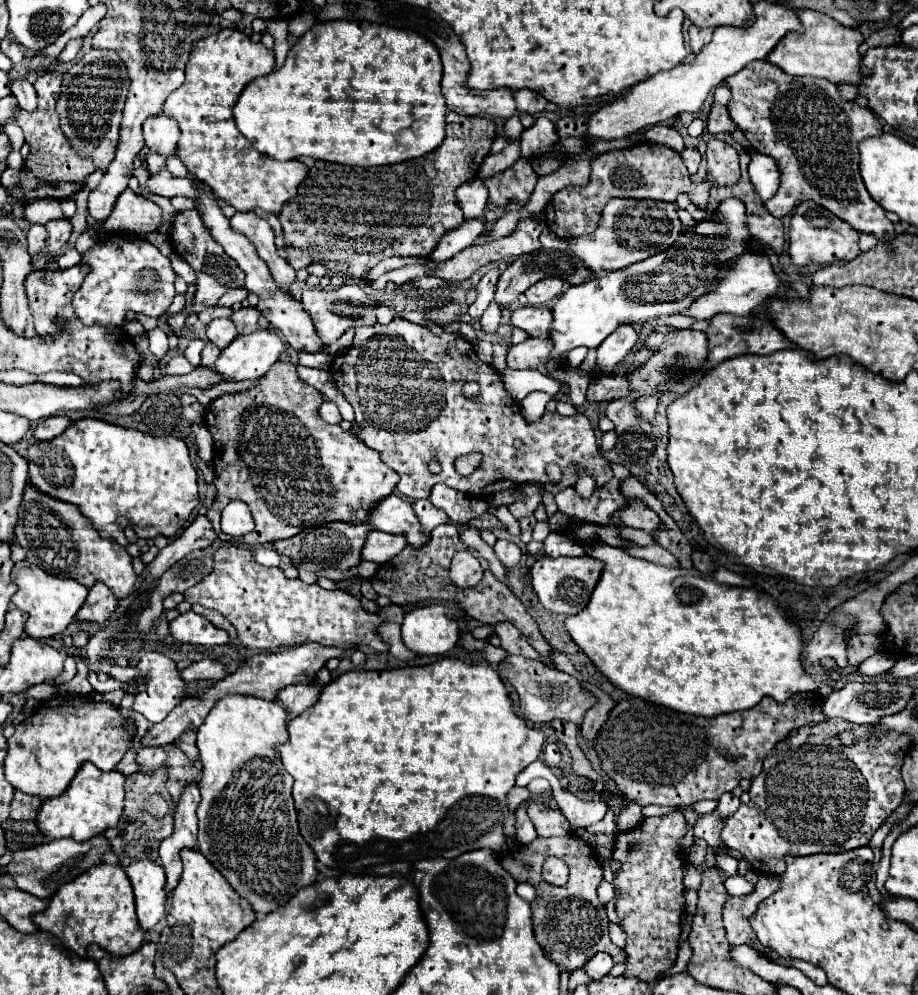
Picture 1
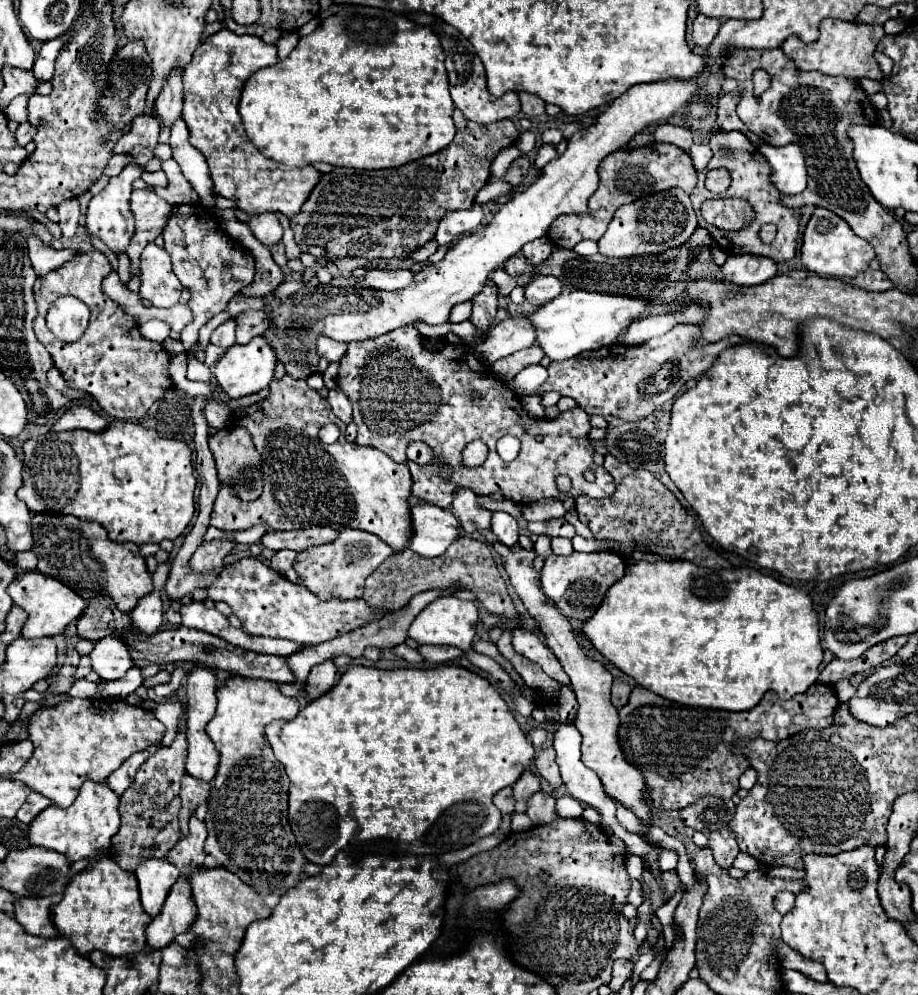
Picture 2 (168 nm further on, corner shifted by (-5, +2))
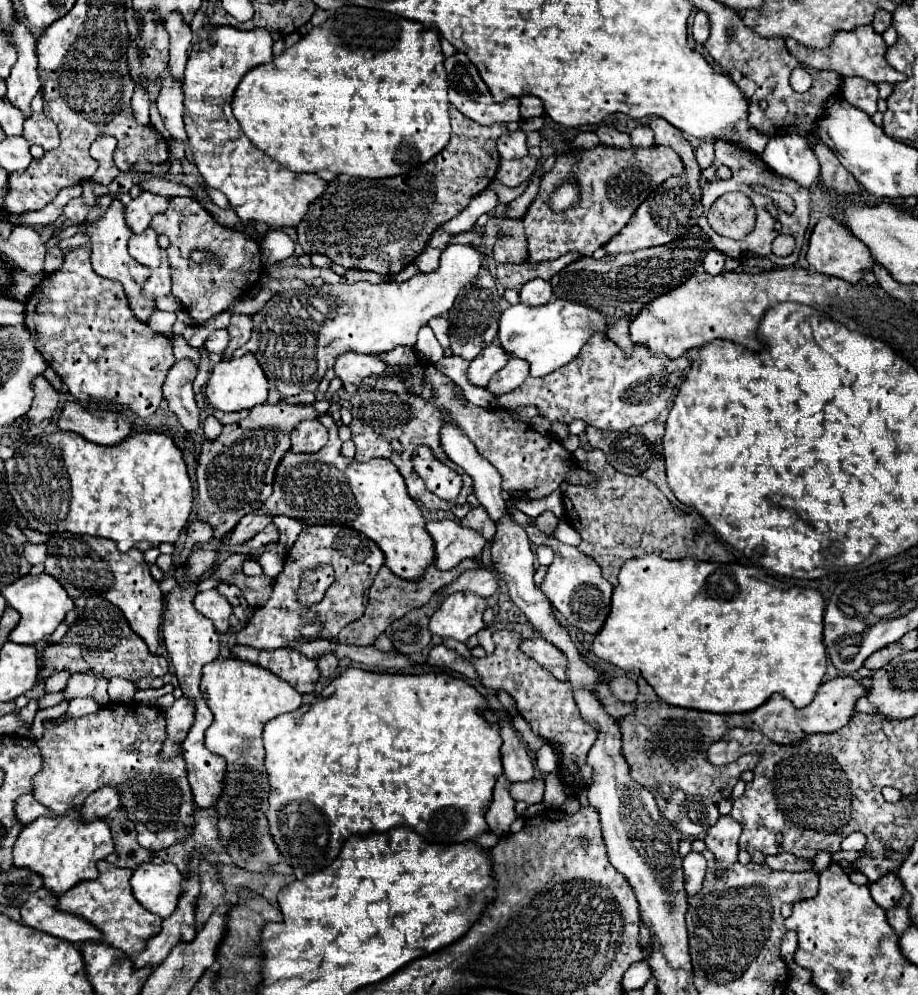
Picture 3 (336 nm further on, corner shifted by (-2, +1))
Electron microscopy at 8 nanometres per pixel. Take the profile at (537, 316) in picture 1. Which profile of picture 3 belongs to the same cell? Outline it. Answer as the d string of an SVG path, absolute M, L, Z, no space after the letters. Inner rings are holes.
M494 340L494 342L486 344L486 348L476 356L474 362L470 362L468 380L472 384L486 386L488 380L492 378L492 374L498 372L508 360L510 360L510 356L506 356L506 352L502 352L502 348L498 348L498 340Z

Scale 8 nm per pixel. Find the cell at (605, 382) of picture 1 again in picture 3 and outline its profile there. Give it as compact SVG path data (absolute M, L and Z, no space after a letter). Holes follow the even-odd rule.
M594 334L580 350L580 354L566 366L550 372L550 376L542 378L526 378L522 386L518 386L514 392L506 392L502 396L494 396L496 404L508 410L514 410L518 406L534 404L540 410L540 416L548 418L550 422L562 420L572 422L576 418L584 420L590 426L602 428L602 430L628 430L630 426L642 426L648 420L654 420L668 404L670 396L674 394L678 382L682 382L682 376L688 374L692 360L688 356L682 358L668 358L668 356L654 356L654 352L646 352L642 344L632 346L632 356L626 356L618 344L608 340L604 334Z

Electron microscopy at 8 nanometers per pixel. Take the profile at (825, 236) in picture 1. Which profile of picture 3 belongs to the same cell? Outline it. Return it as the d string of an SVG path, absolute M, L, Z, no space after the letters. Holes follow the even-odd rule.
M824 216L818 220L810 234L810 244L806 252L806 260L812 266L812 270L826 274L826 276L836 276L842 278L850 284L856 284L860 280L860 272L866 268L872 268L872 254L870 250L856 238L852 232L848 232L848 226L832 216Z

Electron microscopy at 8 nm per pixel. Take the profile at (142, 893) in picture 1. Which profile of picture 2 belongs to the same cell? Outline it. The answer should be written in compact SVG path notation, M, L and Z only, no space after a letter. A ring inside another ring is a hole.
M147 859L135 869L135 877L139 881L143 909L151 917L157 917L171 887L179 879L179 869L167 859Z

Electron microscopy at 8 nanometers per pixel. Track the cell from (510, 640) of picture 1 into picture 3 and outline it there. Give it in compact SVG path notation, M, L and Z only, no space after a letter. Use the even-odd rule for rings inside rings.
M530 638L530 640L522 640L520 650L530 656L532 660L536 660L542 668L546 668L554 678L558 680L566 680L566 656L562 652L558 652L556 646L552 646L550 642L546 642L544 638Z

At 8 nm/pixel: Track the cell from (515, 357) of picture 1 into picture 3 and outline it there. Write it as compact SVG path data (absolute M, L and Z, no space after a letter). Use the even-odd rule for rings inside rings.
M510 358L508 364L492 376L492 380L490 380L490 384L488 384L488 390L490 390L492 394L510 392L510 390L518 388L518 386L526 380L528 370L530 370L530 366L526 364L526 360Z

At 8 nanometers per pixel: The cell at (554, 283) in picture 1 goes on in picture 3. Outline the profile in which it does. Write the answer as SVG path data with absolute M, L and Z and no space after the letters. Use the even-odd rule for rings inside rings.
M530 280L520 288L520 302L526 306L542 306L552 300L552 288L546 280Z

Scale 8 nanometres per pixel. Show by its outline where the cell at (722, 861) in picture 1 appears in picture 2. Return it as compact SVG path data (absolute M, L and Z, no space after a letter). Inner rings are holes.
M729 827L725 829L719 829L719 831L713 831L709 835L709 849L713 851L715 855L715 863L721 867L721 869L731 869L733 867L733 861L739 853L739 847L737 847L737 841L733 837L733 831Z

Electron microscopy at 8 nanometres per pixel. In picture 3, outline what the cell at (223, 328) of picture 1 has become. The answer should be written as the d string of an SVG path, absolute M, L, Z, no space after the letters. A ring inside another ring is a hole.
M220 328L220 330L214 330L214 332L210 334L210 338L204 342L204 348L206 348L208 352L222 354L222 352L226 350L226 346L228 346L228 340L230 340L230 336L228 336L226 328Z

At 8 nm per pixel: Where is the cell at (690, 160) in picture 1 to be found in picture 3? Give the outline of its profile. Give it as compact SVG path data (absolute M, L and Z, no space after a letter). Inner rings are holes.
M702 142L696 150L694 150L694 156L696 156L696 162L700 168L708 168L714 160L714 146L712 142Z

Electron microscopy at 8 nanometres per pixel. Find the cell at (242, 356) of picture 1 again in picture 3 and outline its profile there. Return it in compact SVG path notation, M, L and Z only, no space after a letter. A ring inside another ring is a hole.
M248 352L242 358L220 360L210 374L210 380L204 388L204 396L208 398L212 408L218 408L224 412L238 412L244 408L254 408L258 404L264 404L268 398L268 378L264 370L260 368L258 360L254 358L254 354Z

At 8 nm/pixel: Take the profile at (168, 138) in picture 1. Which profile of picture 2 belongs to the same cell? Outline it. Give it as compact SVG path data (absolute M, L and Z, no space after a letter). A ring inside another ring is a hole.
M175 67L169 73L167 83L163 85L159 97L155 99L157 113L161 115L161 121L167 127L171 127L171 123L181 117L181 107L183 107L183 81L181 81L181 75L183 75L183 69Z

